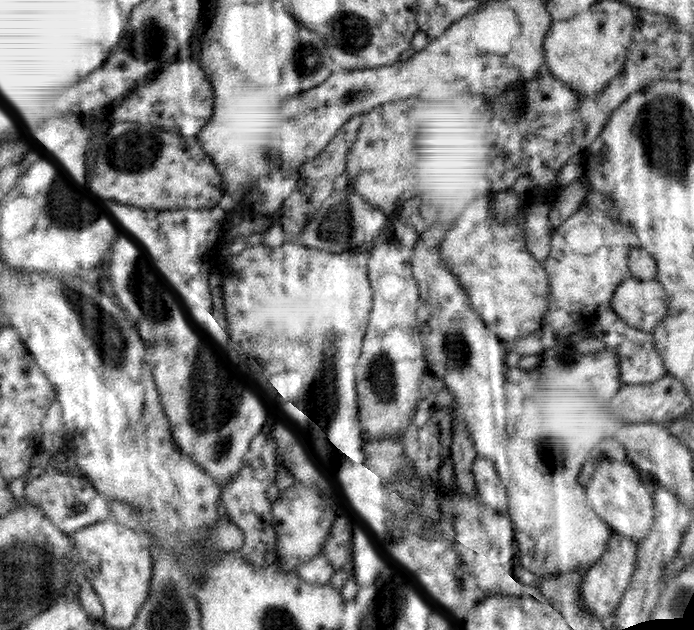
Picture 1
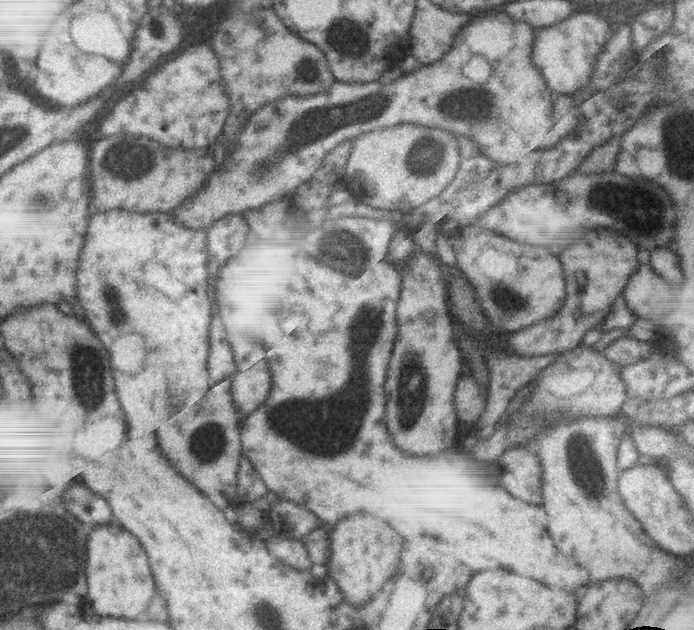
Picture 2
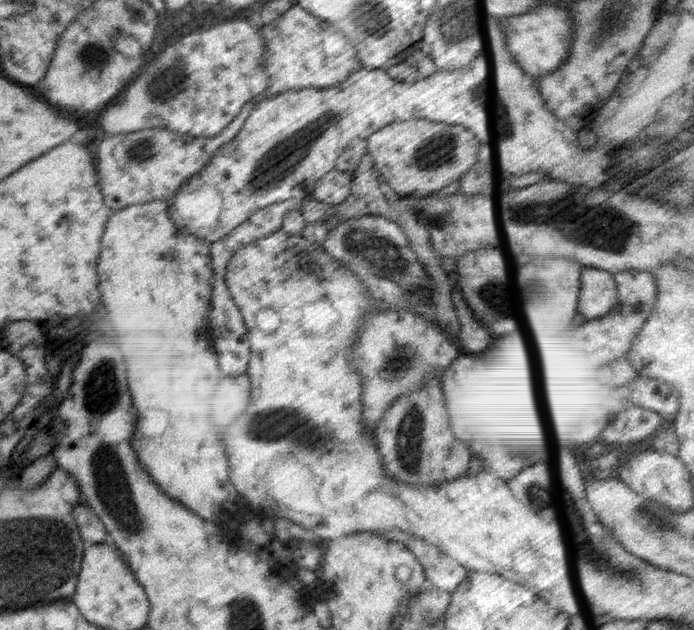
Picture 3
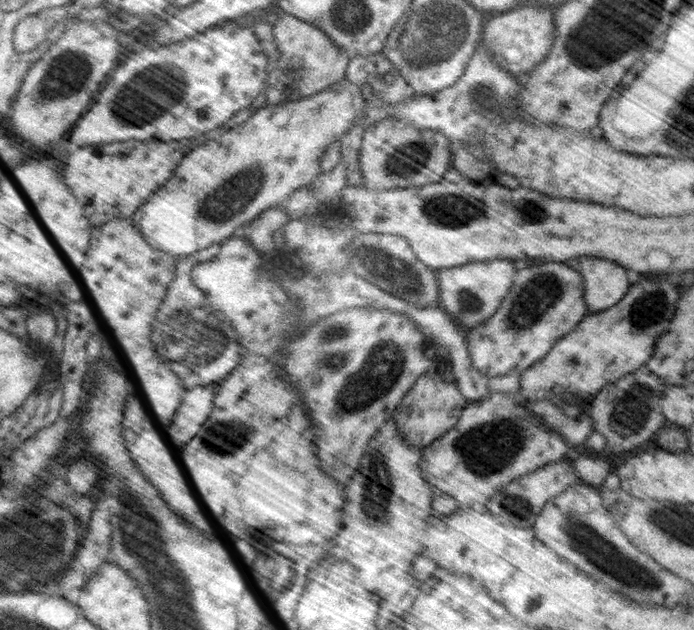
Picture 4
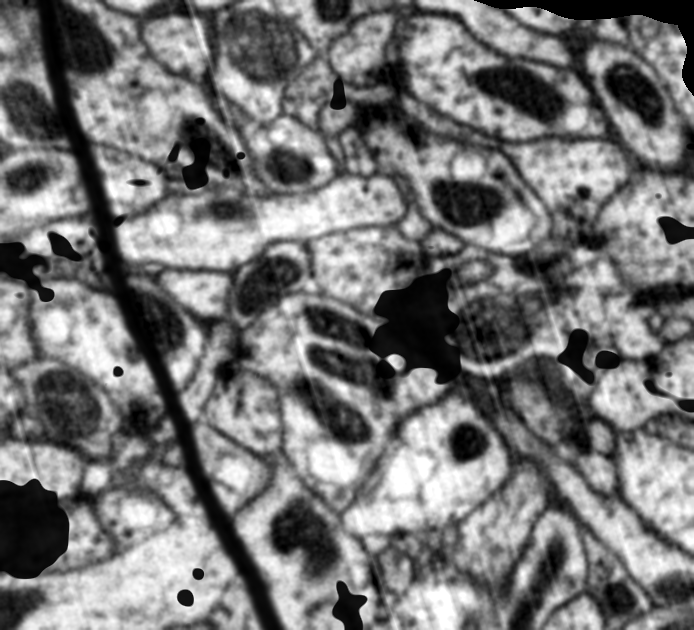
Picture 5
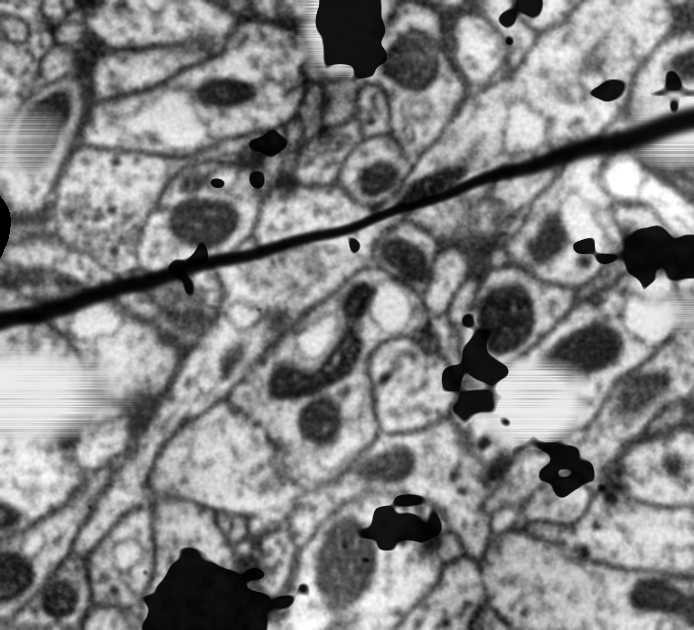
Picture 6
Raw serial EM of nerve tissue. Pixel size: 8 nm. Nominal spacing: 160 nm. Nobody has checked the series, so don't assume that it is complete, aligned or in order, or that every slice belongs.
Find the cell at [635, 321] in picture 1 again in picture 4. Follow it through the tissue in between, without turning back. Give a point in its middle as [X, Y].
[605, 283]

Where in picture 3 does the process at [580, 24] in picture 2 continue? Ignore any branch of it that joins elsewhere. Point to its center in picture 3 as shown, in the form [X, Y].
[540, 40]

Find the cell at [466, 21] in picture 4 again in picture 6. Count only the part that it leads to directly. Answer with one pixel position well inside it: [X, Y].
[410, 59]

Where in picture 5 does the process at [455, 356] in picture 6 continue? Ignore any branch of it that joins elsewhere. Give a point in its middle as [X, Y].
[282, 268]

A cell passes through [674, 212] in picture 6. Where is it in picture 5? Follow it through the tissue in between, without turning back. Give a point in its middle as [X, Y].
[30, 188]

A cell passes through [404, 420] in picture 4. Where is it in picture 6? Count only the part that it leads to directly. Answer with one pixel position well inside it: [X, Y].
[411, 388]

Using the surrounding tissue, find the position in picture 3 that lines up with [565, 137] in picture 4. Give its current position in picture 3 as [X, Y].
[551, 138]

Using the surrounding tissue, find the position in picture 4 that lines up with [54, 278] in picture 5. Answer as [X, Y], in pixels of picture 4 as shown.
[657, 289]

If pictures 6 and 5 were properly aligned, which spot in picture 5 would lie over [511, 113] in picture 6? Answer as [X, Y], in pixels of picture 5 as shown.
[169, 103]

